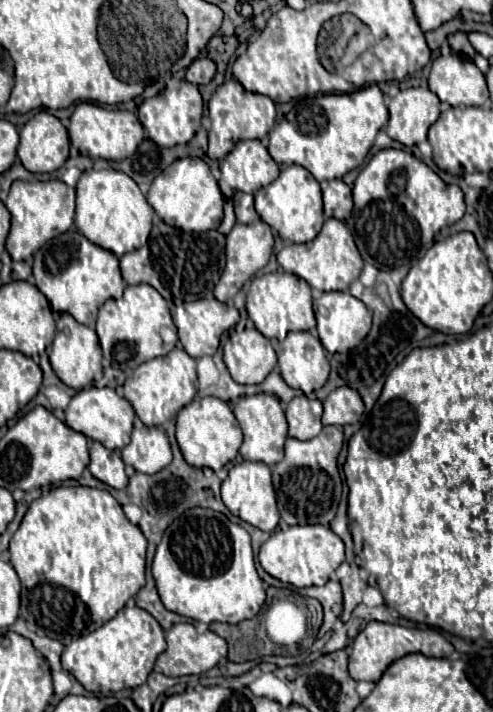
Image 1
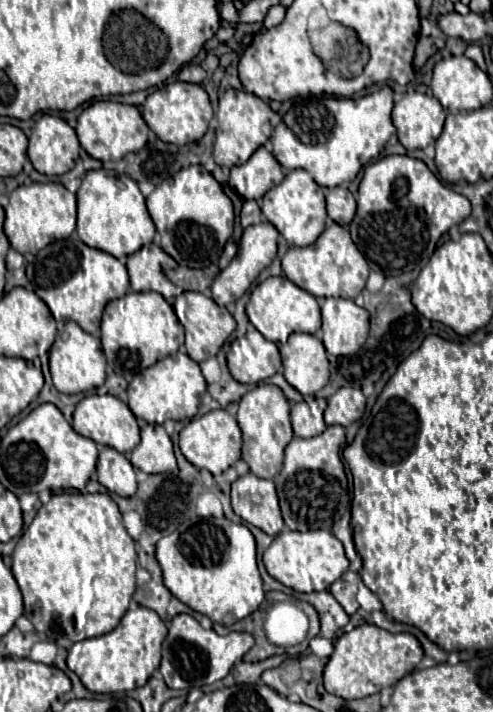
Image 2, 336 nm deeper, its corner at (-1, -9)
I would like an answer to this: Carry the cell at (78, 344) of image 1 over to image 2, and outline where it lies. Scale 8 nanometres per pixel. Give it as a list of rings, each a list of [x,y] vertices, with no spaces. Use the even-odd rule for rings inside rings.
[[[66,321],[50,349],[50,373],[54,387],[64,394],[86,393],[104,385],[106,355],[102,349],[102,341],[80,329],[80,325],[74,325],[74,321]]]

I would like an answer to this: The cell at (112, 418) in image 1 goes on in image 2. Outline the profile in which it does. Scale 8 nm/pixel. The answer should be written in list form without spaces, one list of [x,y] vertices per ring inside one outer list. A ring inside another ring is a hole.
[[[88,395],[88,397],[84,397],[76,405],[72,425],[74,425],[76,433],[80,433],[100,445],[114,447],[120,453],[130,453],[140,441],[140,429],[138,429],[134,413],[130,411],[130,407],[124,401],[120,401],[114,395]]]

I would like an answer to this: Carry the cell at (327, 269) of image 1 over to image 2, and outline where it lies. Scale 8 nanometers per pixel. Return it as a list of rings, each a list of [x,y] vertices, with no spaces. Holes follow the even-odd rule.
[[[328,223],[328,227],[324,229],[316,243],[308,247],[290,247],[282,257],[282,269],[292,283],[312,293],[314,297],[344,297],[344,299],[354,299],[358,293],[362,293],[370,273],[368,263],[352,243],[348,229],[344,229],[338,223]]]

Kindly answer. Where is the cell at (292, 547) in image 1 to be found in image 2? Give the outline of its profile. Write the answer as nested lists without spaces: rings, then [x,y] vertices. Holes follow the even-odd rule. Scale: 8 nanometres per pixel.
[[[284,529],[264,551],[264,567],[276,581],[290,587],[292,591],[312,593],[326,591],[348,569],[348,559],[344,555],[342,543],[326,529],[306,533]]]

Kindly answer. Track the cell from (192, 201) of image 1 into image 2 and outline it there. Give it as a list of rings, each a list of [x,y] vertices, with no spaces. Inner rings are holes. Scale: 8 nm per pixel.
[[[190,165],[162,181],[148,197],[148,211],[162,237],[162,249],[180,265],[204,269],[216,265],[234,231],[234,205],[222,185],[200,165]]]

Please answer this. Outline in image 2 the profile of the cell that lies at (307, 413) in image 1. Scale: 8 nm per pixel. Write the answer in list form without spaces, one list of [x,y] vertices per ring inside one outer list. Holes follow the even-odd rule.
[[[313,398],[310,402],[300,401],[292,405],[290,417],[296,437],[314,437],[322,433],[327,425],[324,421],[324,411],[327,401],[323,398]]]

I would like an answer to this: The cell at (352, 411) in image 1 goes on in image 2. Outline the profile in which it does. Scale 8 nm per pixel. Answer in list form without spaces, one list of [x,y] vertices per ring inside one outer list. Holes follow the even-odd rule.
[[[340,387],[328,399],[328,409],[324,411],[324,419],[328,425],[348,427],[350,423],[354,423],[362,417],[364,407],[366,407],[366,397],[360,389]]]

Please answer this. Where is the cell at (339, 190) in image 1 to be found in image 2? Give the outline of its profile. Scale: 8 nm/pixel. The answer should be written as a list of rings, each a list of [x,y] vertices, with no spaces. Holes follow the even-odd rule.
[[[334,187],[326,191],[326,205],[328,205],[328,217],[342,227],[346,227],[354,219],[356,199],[346,187]]]

